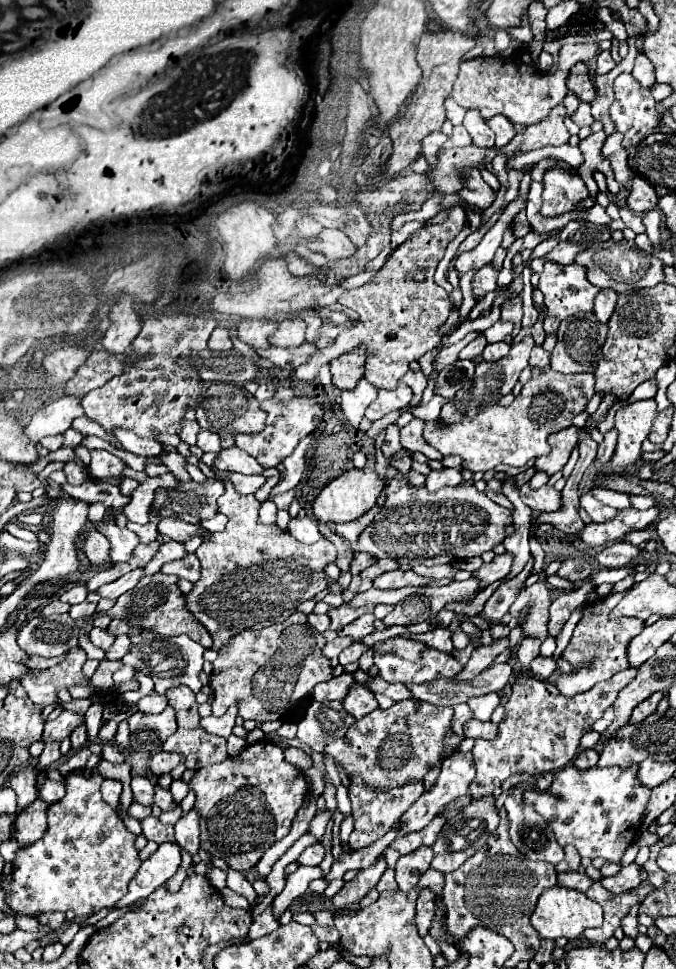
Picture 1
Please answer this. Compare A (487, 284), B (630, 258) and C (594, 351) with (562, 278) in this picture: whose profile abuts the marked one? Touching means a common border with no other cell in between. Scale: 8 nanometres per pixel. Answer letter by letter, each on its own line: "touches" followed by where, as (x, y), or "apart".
A: apart
B: touches (587, 275)
C: touches (570, 316)

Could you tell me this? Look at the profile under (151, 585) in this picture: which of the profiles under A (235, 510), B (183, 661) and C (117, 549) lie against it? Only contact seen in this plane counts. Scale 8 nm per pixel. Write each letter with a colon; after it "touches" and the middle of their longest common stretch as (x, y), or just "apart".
A: touches (199, 620)
B: touches (172, 636)
C: apart

